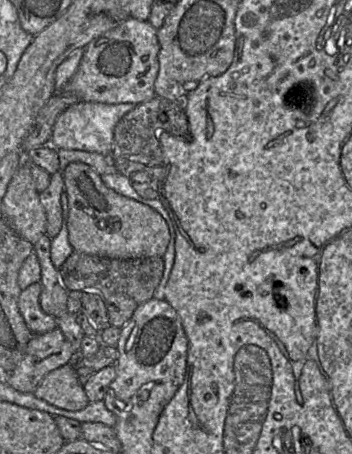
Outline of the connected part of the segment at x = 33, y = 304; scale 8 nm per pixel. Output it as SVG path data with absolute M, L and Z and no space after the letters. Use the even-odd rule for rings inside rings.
M31 284L22 290L18 299L18 307L26 325L35 334L44 334L57 328L57 320L46 314L40 305L42 284Z

